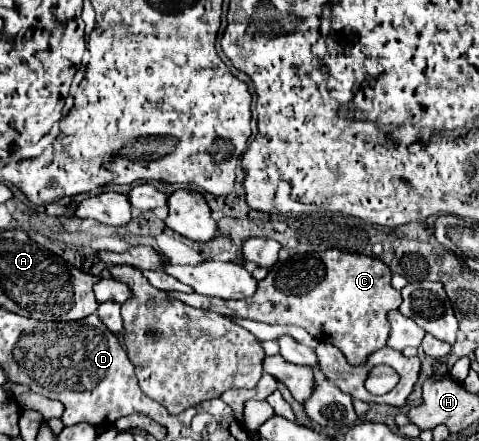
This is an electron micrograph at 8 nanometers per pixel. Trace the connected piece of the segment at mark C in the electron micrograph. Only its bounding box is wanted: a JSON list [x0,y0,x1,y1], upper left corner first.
[169,249,401,367]

